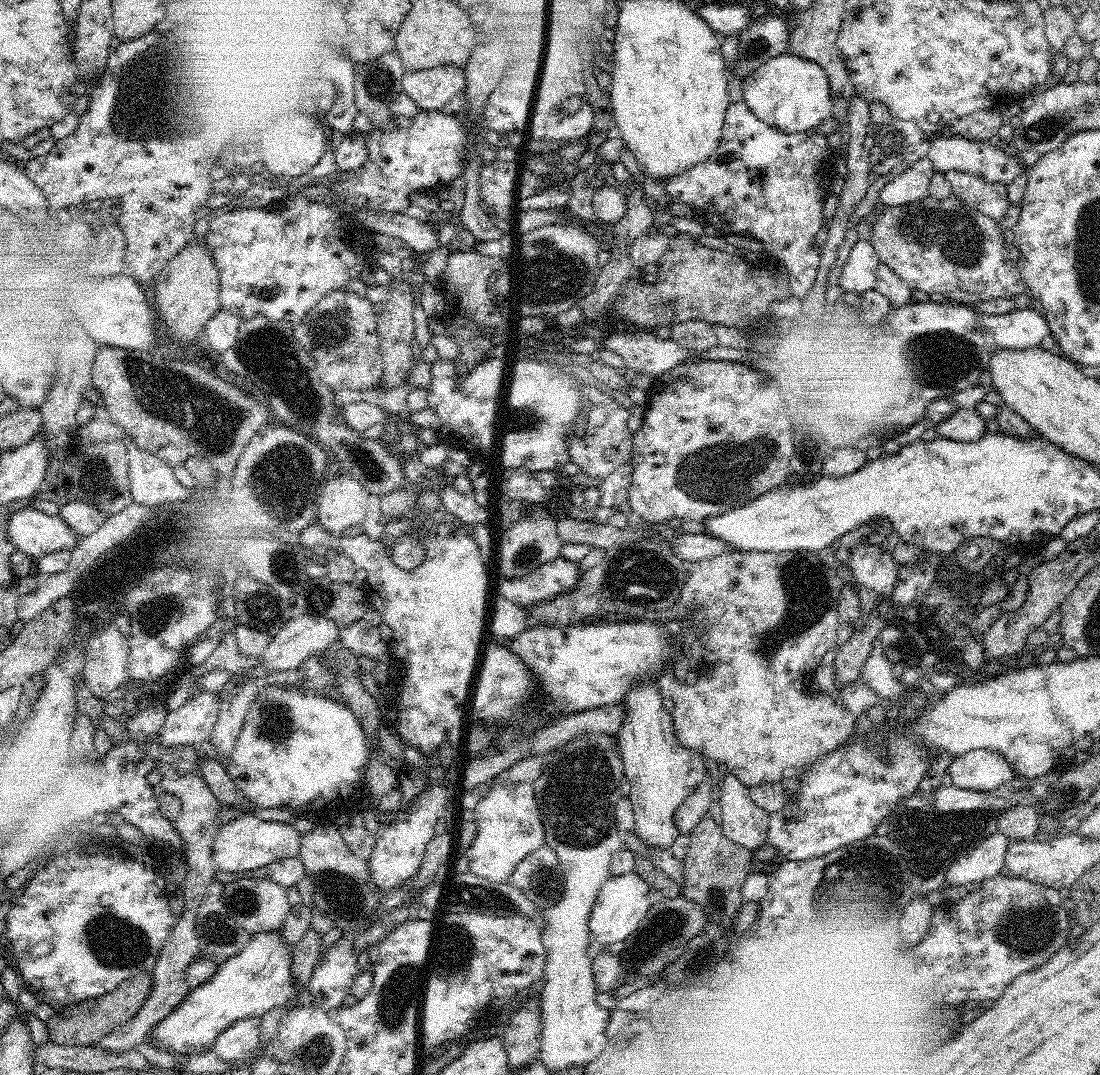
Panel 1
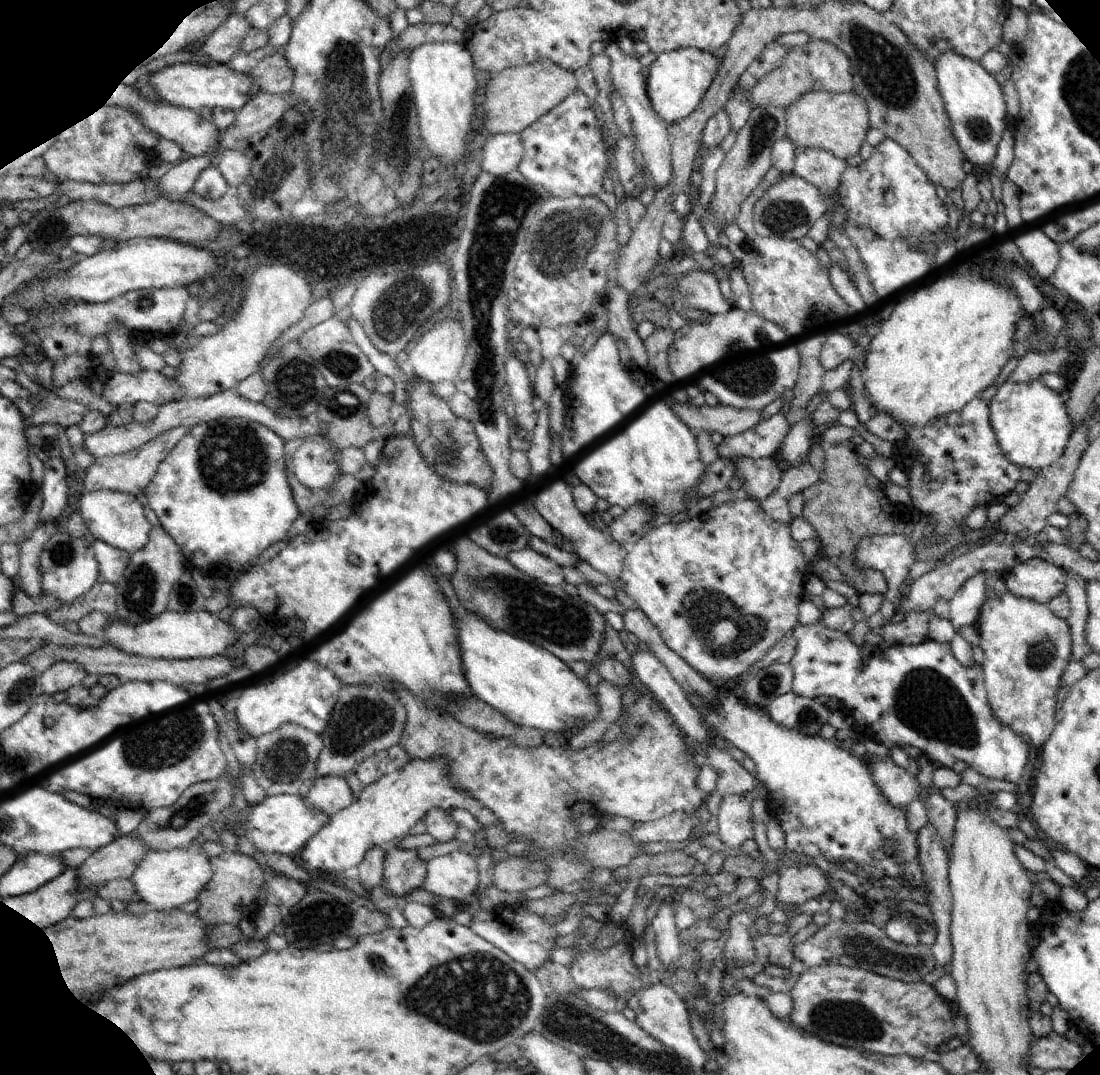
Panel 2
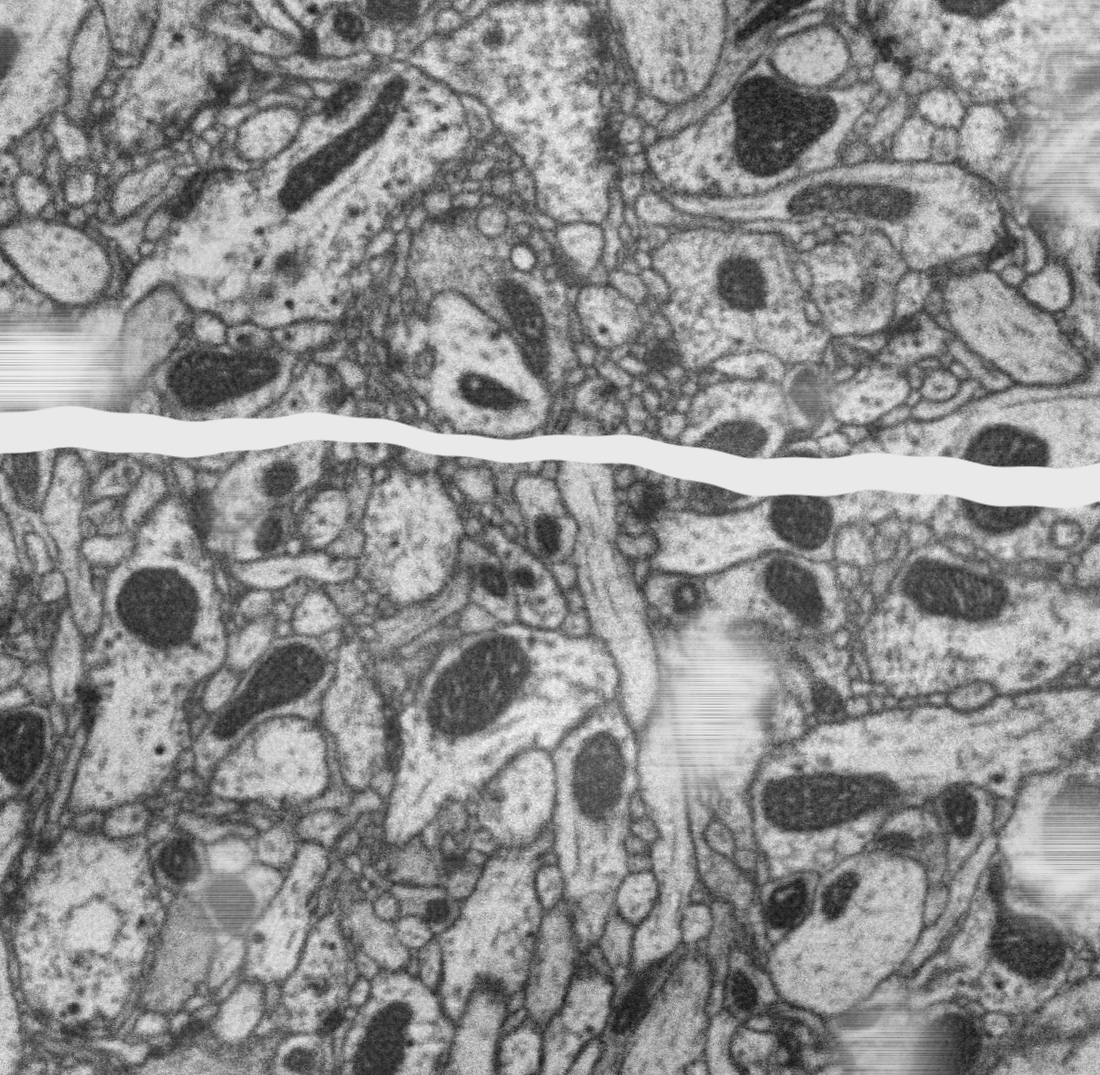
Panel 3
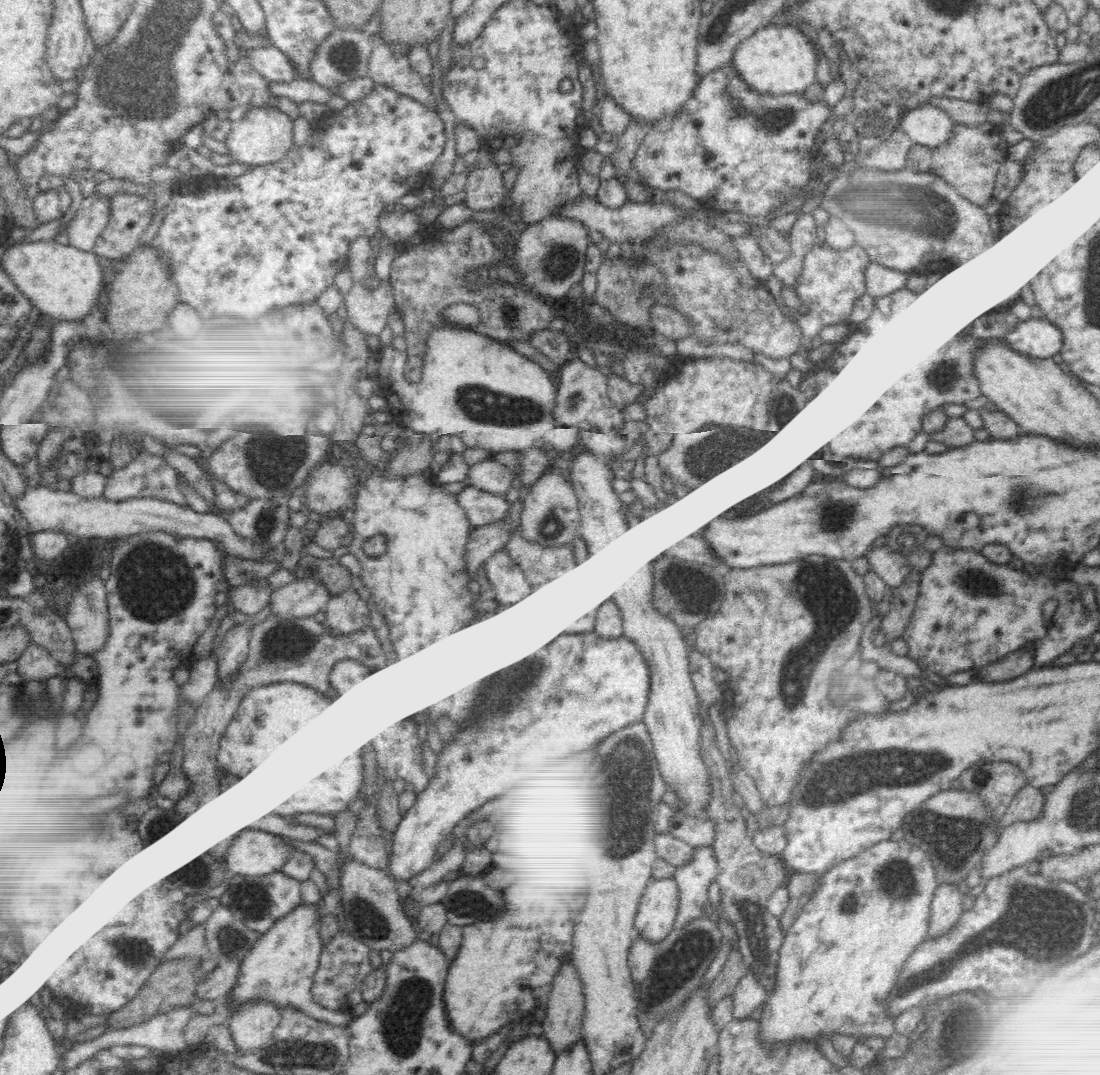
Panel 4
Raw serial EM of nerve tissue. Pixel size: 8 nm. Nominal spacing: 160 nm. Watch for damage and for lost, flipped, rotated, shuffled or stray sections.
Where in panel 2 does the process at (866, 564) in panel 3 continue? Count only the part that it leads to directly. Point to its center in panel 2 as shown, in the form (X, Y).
(736, 826)

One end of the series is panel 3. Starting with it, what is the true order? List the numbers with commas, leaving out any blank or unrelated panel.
3, 4, 1, 2

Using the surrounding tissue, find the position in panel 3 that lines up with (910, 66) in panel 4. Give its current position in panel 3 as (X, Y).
(935, 59)

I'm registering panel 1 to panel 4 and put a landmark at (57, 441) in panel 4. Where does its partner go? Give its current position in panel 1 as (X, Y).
(67, 465)

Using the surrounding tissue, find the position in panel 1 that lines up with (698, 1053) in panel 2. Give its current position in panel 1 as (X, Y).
(1037, 767)

